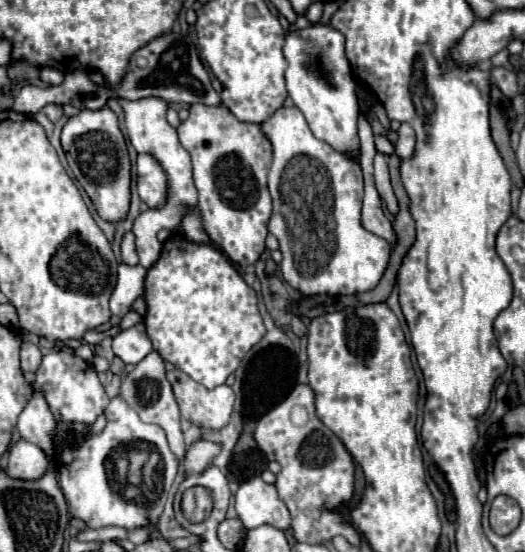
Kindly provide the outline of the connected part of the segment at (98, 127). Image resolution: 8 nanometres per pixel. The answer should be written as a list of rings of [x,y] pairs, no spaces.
[[[109,108],[99,110],[81,110],[77,116],[71,116],[63,126],[61,144],[79,184],[91,198],[99,216],[111,224],[125,220],[131,202],[131,160],[125,146],[125,138],[119,130],[119,118]]]

